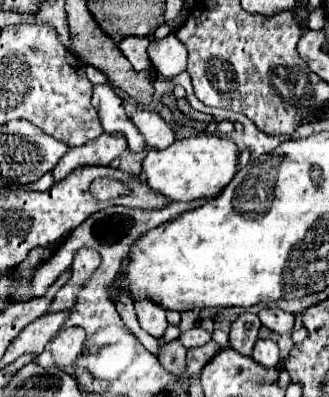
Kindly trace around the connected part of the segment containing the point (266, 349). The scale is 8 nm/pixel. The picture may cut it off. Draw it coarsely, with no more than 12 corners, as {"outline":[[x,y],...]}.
{"outline":[[256,340],[252,358],[266,368],[280,362],[274,340]]}

